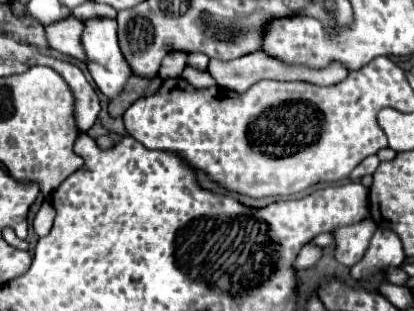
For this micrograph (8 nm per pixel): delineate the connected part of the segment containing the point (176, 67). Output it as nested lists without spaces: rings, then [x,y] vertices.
[[[174,50],[174,52],[170,52],[170,54],[162,60],[162,66],[160,66],[158,76],[160,76],[162,80],[166,80],[166,78],[178,78],[178,76],[182,74],[186,62],[188,62],[188,52]]]

